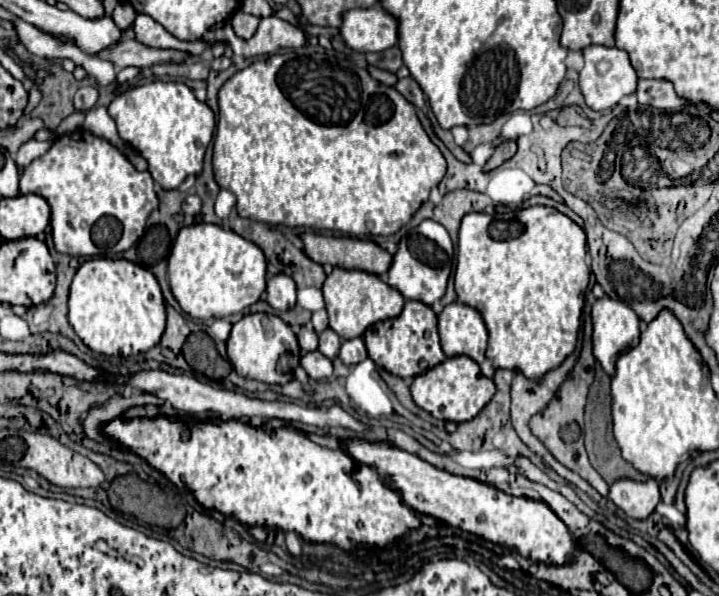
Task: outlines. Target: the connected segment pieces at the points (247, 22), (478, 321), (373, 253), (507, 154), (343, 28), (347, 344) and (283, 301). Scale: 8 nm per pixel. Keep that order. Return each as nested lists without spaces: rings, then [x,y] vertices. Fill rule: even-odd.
[[[239,10],[239,12],[235,12],[233,18],[231,18],[231,26],[233,26],[233,30],[235,30],[235,34],[237,34],[239,38],[247,40],[247,38],[251,38],[251,36],[255,34],[255,30],[257,30],[257,26],[259,26],[259,18],[249,16],[249,14],[245,14],[245,12]]]
[[[453,302],[439,312],[437,320],[441,348],[447,358],[469,356],[479,364],[485,360],[487,328],[475,308],[461,302]]]
[[[303,234],[305,254],[315,260],[317,264],[331,264],[341,266],[345,270],[363,270],[375,276],[385,278],[393,256],[379,248],[371,240],[357,240],[357,238],[335,238],[323,234]]]
[[[501,142],[501,144],[495,148],[493,156],[487,160],[487,164],[483,166],[483,170],[485,170],[485,172],[495,170],[495,168],[501,166],[505,160],[509,160],[509,158],[515,154],[515,150],[517,150],[517,144],[515,144],[515,142]]]
[[[379,4],[343,12],[339,34],[355,52],[383,52],[397,44],[397,20]]]
[[[353,338],[353,340],[345,340],[341,344],[339,350],[339,358],[343,364],[359,364],[367,358],[367,348],[363,338]]]
[[[277,274],[267,282],[267,302],[275,310],[289,310],[297,302],[297,284],[291,276]]]

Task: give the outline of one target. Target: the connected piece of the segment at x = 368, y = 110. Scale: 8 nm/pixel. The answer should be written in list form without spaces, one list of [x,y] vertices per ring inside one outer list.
[[[271,54],[267,60],[259,60],[249,64],[245,70],[231,76],[223,88],[219,90],[219,120],[217,132],[213,140],[213,172],[219,188],[225,188],[237,198],[237,212],[243,218],[251,218],[257,222],[267,222],[275,226],[287,228],[317,228],[317,230],[337,230],[349,236],[389,236],[395,234],[401,226],[405,226],[411,216],[419,210],[423,202],[427,202],[433,186],[441,182],[445,176],[447,164],[439,152],[439,148],[425,134],[415,106],[407,102],[393,86],[385,86],[369,76],[365,68],[351,64],[343,54]]]

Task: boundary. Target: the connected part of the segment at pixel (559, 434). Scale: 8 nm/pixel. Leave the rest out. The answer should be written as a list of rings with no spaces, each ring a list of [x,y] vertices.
[[[585,342],[583,344],[583,350],[581,350],[581,356],[573,368],[573,372],[569,374],[569,378],[561,384],[557,396],[551,400],[551,404],[535,414],[529,422],[529,428],[531,432],[543,442],[543,446],[567,468],[571,468],[573,472],[577,472],[581,478],[585,478],[601,496],[607,498],[609,494],[609,486],[607,482],[597,474],[597,470],[589,464],[589,458],[587,458],[587,452],[585,452],[585,446],[583,446],[583,410],[585,410],[585,400],[587,400],[587,392],[589,392],[589,386],[595,378],[595,358],[591,354],[591,342]]]

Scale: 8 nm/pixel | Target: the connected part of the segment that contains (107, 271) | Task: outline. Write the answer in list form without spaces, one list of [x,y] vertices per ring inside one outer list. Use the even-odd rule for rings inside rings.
[[[97,258],[85,262],[73,278],[69,322],[93,352],[127,358],[159,344],[165,330],[165,300],[157,278],[147,268],[129,260]]]

